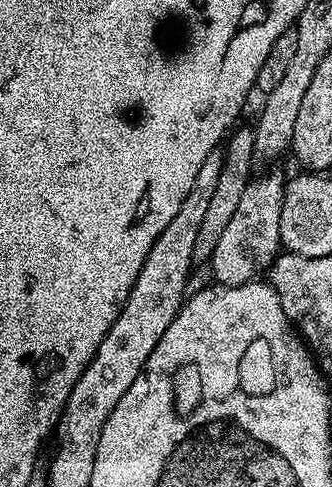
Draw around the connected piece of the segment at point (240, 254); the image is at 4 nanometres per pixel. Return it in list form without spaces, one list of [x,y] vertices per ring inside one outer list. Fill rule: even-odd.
[[[266,174],[263,178],[251,177],[248,188],[244,188],[244,197],[226,225],[216,244],[216,252],[209,260],[208,269],[214,273],[213,281],[220,286],[239,286],[253,282],[265,275],[274,265],[280,253],[280,216],[284,204],[284,192],[287,179],[278,174]]]

